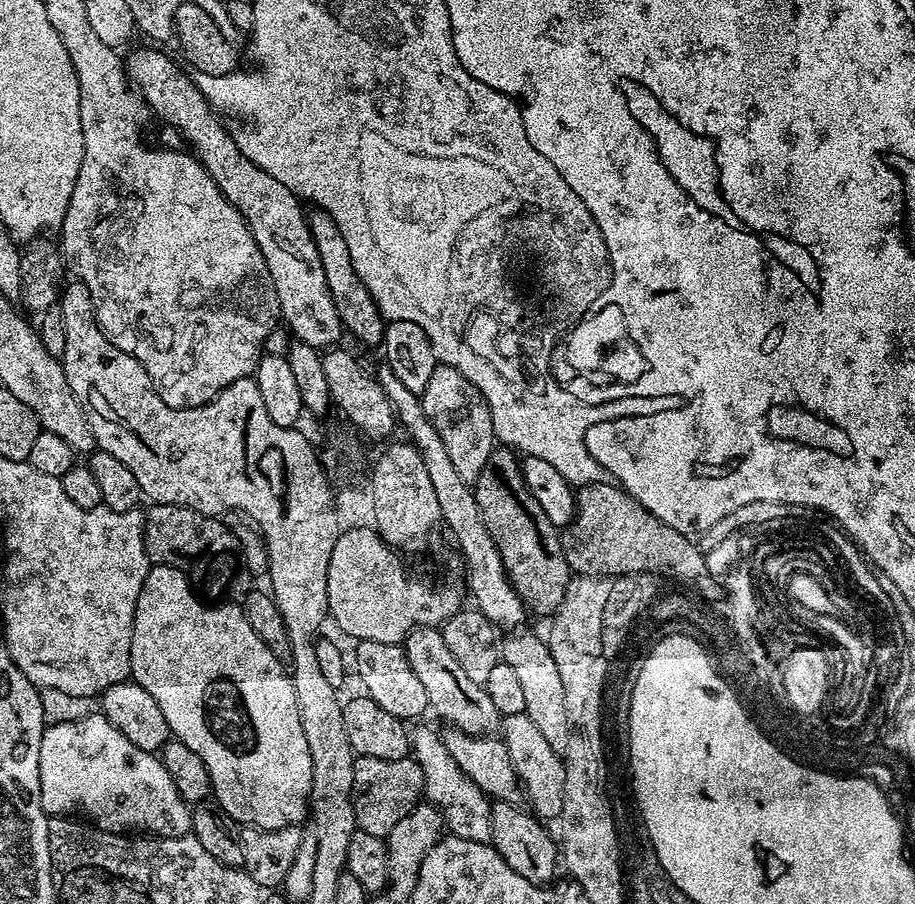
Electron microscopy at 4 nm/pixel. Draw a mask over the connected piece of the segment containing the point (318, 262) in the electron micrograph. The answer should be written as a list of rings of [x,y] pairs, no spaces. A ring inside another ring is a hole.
[[[148,46],[152,48],[136,48],[129,56],[126,56],[126,67],[128,69],[128,79],[132,81],[133,85],[138,89],[141,96],[144,98],[144,103],[148,105],[153,113],[156,112],[161,116],[163,123],[170,128],[176,128],[180,135],[183,136],[183,143],[194,153],[201,166],[210,174],[210,178],[214,178],[214,182],[218,186],[218,190],[222,190],[222,194],[227,200],[233,204],[242,214],[242,218],[246,222],[246,226],[250,226],[250,234],[254,238],[254,242],[258,246],[258,250],[262,250],[262,258],[266,258],[266,270],[270,270],[270,278],[274,282],[274,290],[278,294],[278,306],[280,307],[280,314],[283,323],[289,333],[295,339],[306,342],[306,346],[314,346],[321,350],[327,350],[337,343],[336,340],[342,336],[342,325],[338,318],[338,310],[334,310],[334,298],[330,298],[330,286],[326,286],[326,274],[322,271],[322,260],[318,258],[318,248],[314,246],[314,238],[310,234],[308,226],[308,217],[306,215],[305,205],[302,203],[300,197],[294,195],[289,188],[282,186],[282,182],[278,182],[278,178],[270,178],[270,174],[266,174],[266,170],[258,170],[258,166],[254,166],[254,162],[250,162],[250,158],[246,158],[246,154],[242,154],[242,150],[238,150],[236,145],[236,137],[231,131],[227,132],[224,129],[224,124],[219,120],[221,117],[218,115],[217,109],[213,108],[208,100],[200,93],[200,88],[196,84],[195,79],[191,75],[187,76],[170,57],[156,46]]]

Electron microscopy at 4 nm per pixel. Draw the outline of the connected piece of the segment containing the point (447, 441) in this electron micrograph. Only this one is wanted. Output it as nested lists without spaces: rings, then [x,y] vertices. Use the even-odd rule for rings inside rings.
[[[437,363],[434,374],[430,374],[430,383],[426,385],[426,390],[422,393],[422,399],[426,418],[430,418],[434,430],[438,430],[438,438],[442,438],[442,443],[446,446],[446,454],[450,457],[454,470],[458,470],[458,475],[463,480],[475,482],[478,474],[482,474],[492,449],[497,443],[490,406],[476,389],[474,382],[462,378],[458,370],[441,363]]]

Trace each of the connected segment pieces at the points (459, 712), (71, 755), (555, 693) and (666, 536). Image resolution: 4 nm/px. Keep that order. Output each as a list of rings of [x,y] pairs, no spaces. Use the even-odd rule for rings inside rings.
[[[439,627],[416,628],[405,638],[402,647],[410,662],[410,670],[418,674],[426,690],[429,709],[433,713],[436,711],[445,720],[445,725],[460,728],[471,736],[479,736],[501,727],[502,717],[498,714],[498,710],[494,710],[490,694],[486,694],[484,685],[473,682],[462,671],[462,666],[458,666],[458,661],[454,658],[454,654],[450,654],[446,638]]]
[[[103,714],[47,725],[42,734],[42,746],[38,750],[38,774],[42,806],[49,817],[83,818],[101,832],[147,834],[153,838],[187,836],[192,831],[193,809],[178,794],[170,774],[166,774],[163,759],[146,750],[138,750],[130,738],[114,730]]]
[[[525,630],[508,634],[502,640],[502,660],[516,671],[524,691],[526,701],[525,714],[550,742],[550,750],[564,753],[570,738],[570,717],[566,715],[566,689],[562,687],[562,677],[558,675],[558,665],[554,663],[554,654],[550,654],[547,643]]]
[[[612,482],[586,484],[576,492],[576,513],[568,527],[563,529],[560,541],[568,567],[576,565],[576,568],[586,572],[618,572],[640,568],[650,560],[640,556],[660,556],[656,558],[656,564],[662,564],[662,560],[682,560],[682,548],[689,548],[693,544],[689,537],[666,526],[666,522],[654,518],[654,514],[643,508],[632,495]]]

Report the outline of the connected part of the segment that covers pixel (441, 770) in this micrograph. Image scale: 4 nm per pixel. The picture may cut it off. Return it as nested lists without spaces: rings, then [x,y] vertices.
[[[413,727],[410,732],[410,752],[418,762],[418,766],[422,766],[424,796],[443,813],[444,823],[451,835],[458,838],[470,838],[470,842],[491,844],[490,810],[493,801],[489,793],[483,792],[464,773],[464,769],[445,746],[443,735],[439,731],[436,733],[432,728],[415,728]]]

